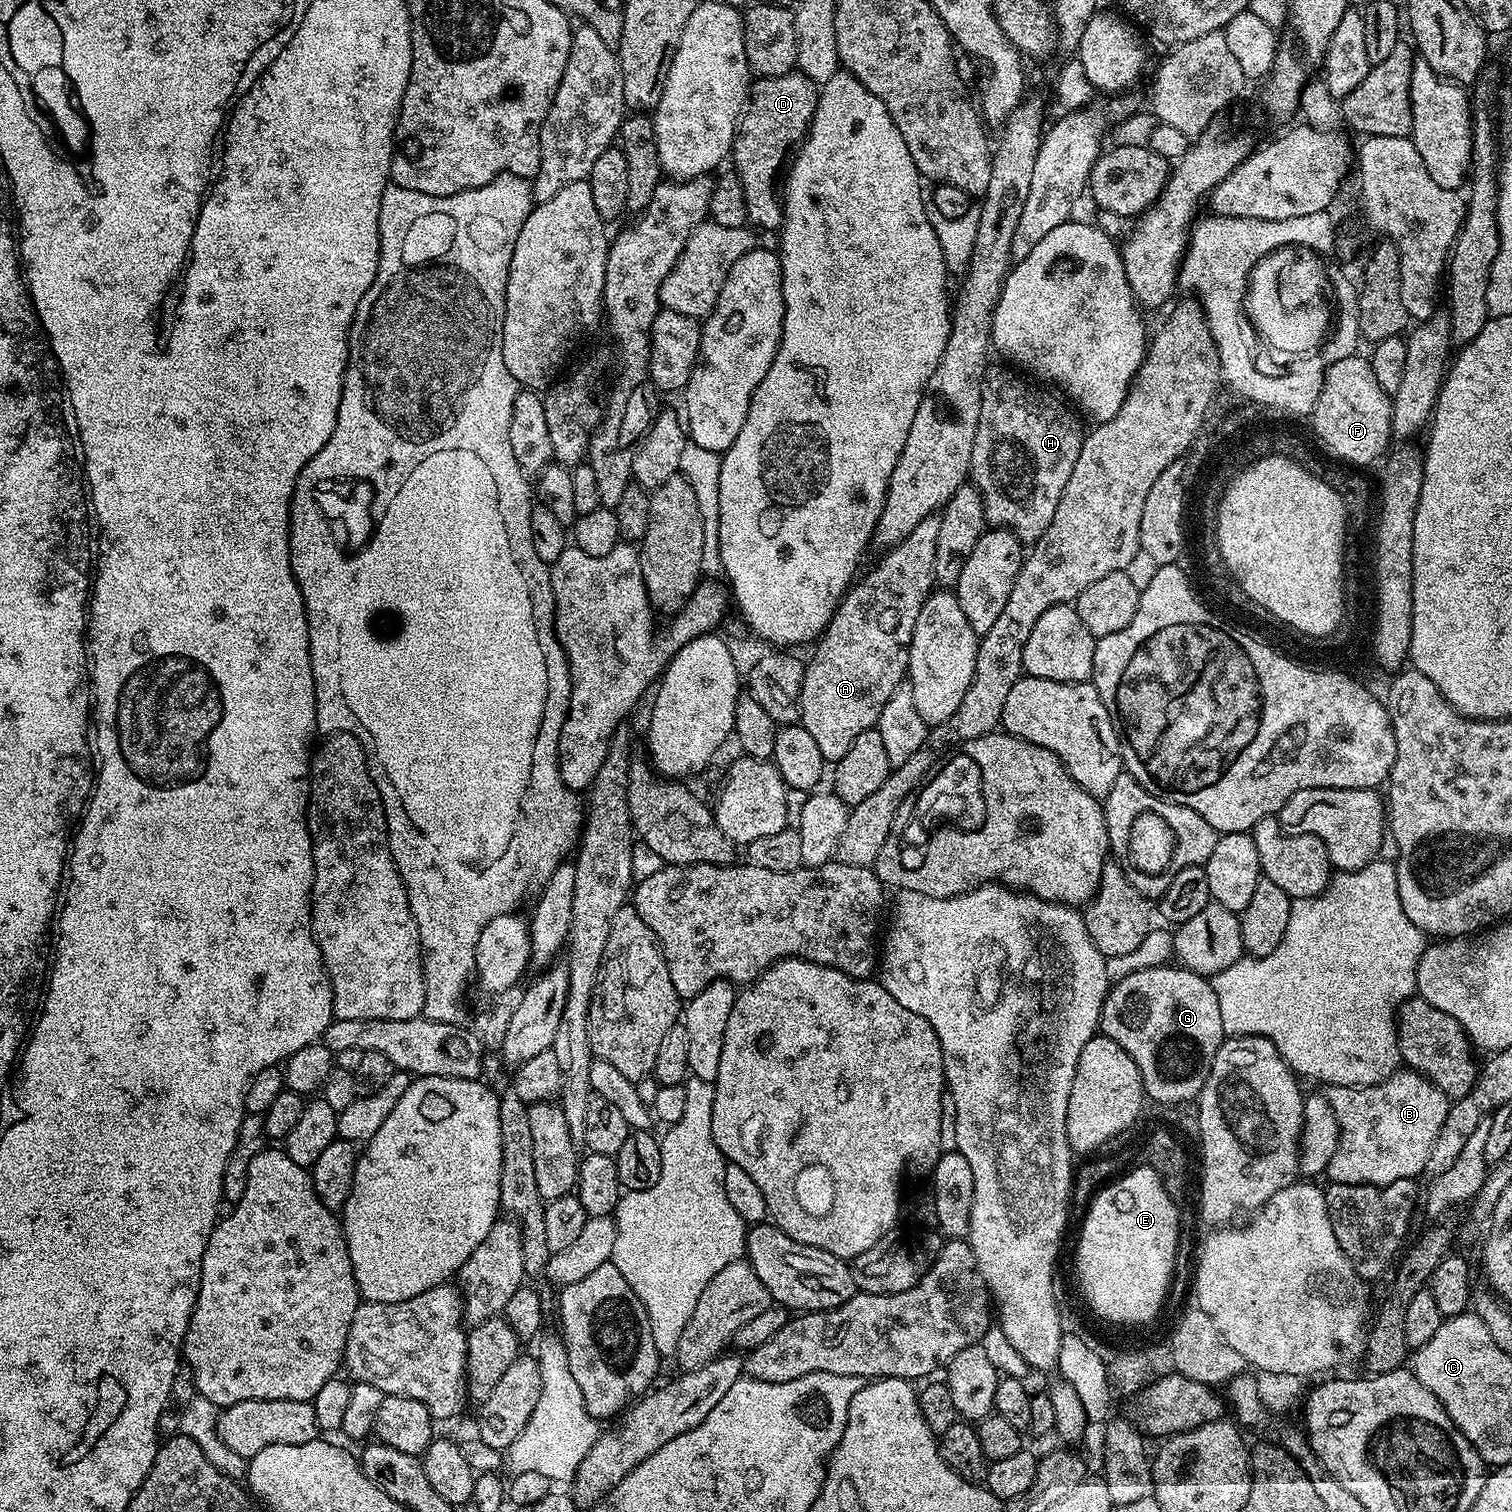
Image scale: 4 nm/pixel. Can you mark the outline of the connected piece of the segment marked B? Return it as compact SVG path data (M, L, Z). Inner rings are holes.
M1397 1070L1382 1082L1365 1088L1334 1084L1327 1089L1326 1095L1340 1127L1340 1141L1334 1150L1334 1156L1330 1158L1326 1173L1327 1179L1334 1184L1383 1186L1390 1182L1419 1177L1426 1166L1430 1146L1437 1138L1438 1130L1442 1129L1450 1107L1450 1098L1442 1094L1442 1090L1438 1090L1434 1081L1426 1079L1420 1072L1411 1070Z

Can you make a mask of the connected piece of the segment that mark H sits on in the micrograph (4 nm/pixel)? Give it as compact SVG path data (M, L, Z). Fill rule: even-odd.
M992 366L984 373L984 381L982 382L982 410L978 414L978 434L974 434L974 450L970 458L970 480L982 494L985 521L989 525L998 528L1007 528L1008 531L1015 534L1021 544L1031 546L1042 538L1042 534L1046 534L1046 526L1050 526L1050 522L1054 518L1054 510L1058 510L1058 502L1066 490L1066 482L1070 482L1070 474L1074 471L1074 462L1078 462L1078 454L1080 453L1084 436L1082 435L1082 431L1080 432L1079 422L1050 393L1043 392L1040 388L1035 388L1035 386L1040 386L1029 382L1019 371L1013 370L1008 366L1003 367L996 368L996 366Z

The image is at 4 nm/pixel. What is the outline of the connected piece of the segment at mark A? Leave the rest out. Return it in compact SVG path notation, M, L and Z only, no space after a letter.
M939 515L927 516L922 518L922 522L918 522L918 526L914 526L914 530L910 530L910 534L906 534L906 538L900 544L891 545L887 549L888 552L868 573L861 575L844 593L844 599L841 600L836 613L833 614L828 627L824 629L819 637L816 649L812 652L812 657L807 657L804 665L804 677L802 678L802 690L800 691L800 719L799 723L804 726L807 733L814 738L822 758L826 762L835 762L842 758L842 754L846 754L846 750L850 750L850 746L854 746L854 738L858 738L858 734L862 734L866 730L875 728L876 723L880 721L882 714L882 706L886 706L886 702L890 702L890 694L894 694L894 690L899 684L905 683L906 673L908 670L908 647L912 645L912 635L914 634L914 626L918 622L918 614L920 607L927 602L929 596L934 591L934 548L938 542L938 528L940 526Z

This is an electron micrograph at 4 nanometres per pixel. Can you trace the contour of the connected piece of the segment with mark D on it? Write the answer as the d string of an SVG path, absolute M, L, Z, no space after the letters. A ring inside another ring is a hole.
M799 70L778 78L760 78L751 85L730 153L730 164L736 167L733 168L734 175L742 182L742 190L746 194L749 225L772 233L783 225L784 205L778 181L794 146L799 145L808 134L819 97L818 85Z

